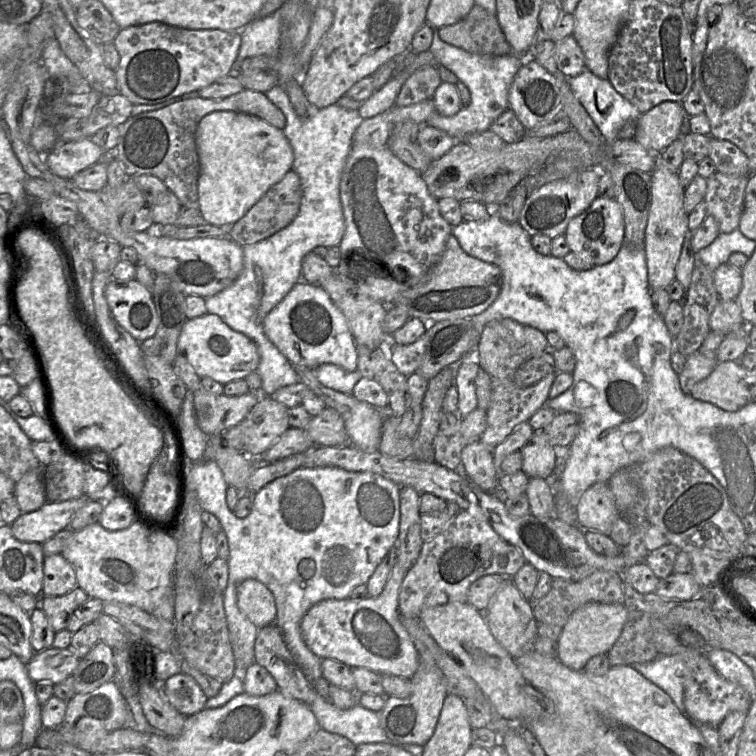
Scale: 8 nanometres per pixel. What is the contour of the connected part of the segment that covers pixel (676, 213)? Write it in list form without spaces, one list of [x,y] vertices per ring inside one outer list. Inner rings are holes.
[[[658,165],[651,173],[652,202],[645,230],[644,250],[647,263],[647,277],[650,291],[667,289],[675,280],[675,268],[688,229],[688,214],[684,208],[685,187],[677,172]]]

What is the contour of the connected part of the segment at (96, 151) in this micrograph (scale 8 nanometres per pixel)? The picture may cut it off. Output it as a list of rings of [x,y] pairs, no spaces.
[[[90,138],[71,142],[62,142],[47,154],[47,165],[57,176],[73,179],[79,172],[108,158],[99,146]]]

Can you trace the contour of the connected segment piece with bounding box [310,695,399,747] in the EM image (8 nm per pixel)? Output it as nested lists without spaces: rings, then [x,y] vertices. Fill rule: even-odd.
[[[317,695],[310,708],[322,730],[344,736],[355,746],[371,743],[386,743],[396,747],[399,745],[390,741],[382,729],[380,712],[367,709],[359,703],[342,710]]]

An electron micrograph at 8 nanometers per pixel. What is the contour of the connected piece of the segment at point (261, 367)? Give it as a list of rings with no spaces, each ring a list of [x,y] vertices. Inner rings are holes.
[[[277,84],[264,93],[285,116],[285,127],[282,130],[294,155],[292,171],[300,178],[302,199],[295,219],[284,229],[258,243],[243,246],[244,265],[238,278],[227,288],[205,298],[207,312],[220,316],[235,331],[241,332],[257,345],[260,361],[256,371],[261,376],[261,393],[271,396],[278,389],[300,382],[300,376],[293,369],[289,360],[269,340],[263,328],[265,317],[274,309],[302,279],[302,259],[317,246],[330,248],[339,246],[345,234],[346,223],[340,201],[340,180],[347,156],[352,147],[353,133],[361,124],[362,119],[357,110],[348,110],[338,104],[319,109],[315,106],[307,110],[307,118],[300,117],[293,107],[287,92],[281,84]]]

